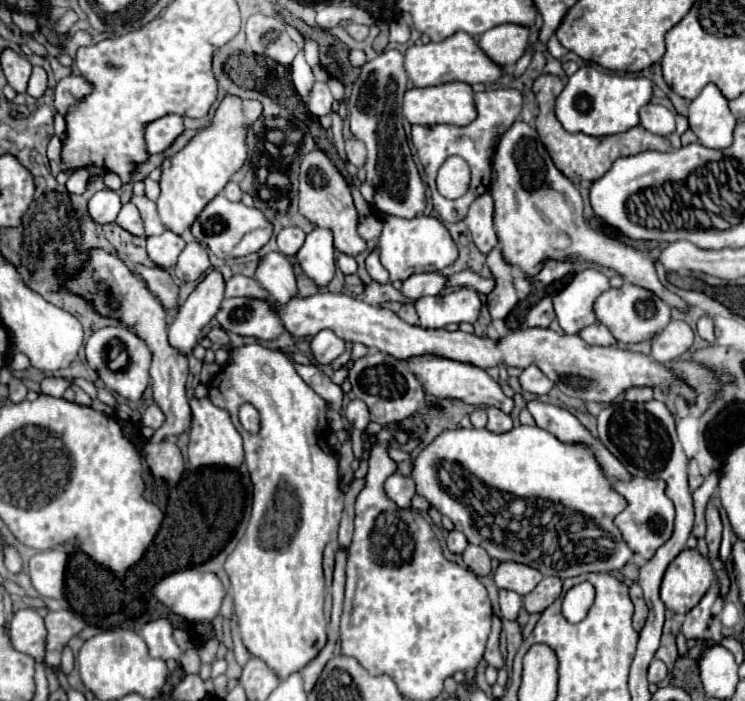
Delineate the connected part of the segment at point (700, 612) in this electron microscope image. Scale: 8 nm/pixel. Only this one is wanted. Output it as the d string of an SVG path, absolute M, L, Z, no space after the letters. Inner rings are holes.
M713 584L709 588L709 592L703 596L703 600L693 610L687 612L685 622L681 626L681 632L685 634L687 640L689 638L697 640L697 638L703 638L705 636L707 626L709 626L709 620L711 620L711 606L717 600L717 594L719 594L719 586Z

